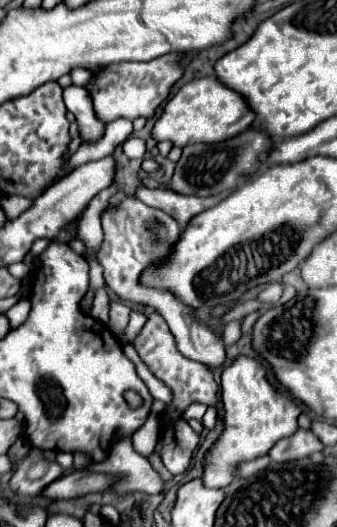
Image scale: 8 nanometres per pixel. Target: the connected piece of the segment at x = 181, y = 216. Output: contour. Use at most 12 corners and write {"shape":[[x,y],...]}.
{"shape":[[139,187],[135,197],[169,213],[185,229],[195,215],[215,207],[217,197],[177,195]]}

